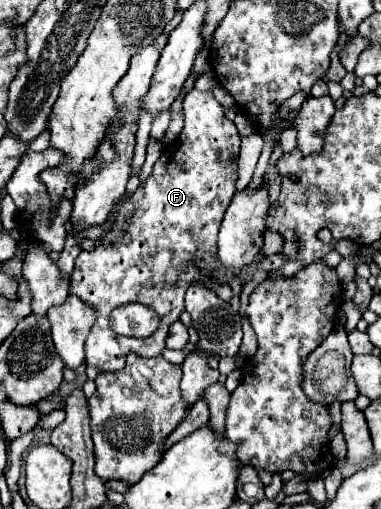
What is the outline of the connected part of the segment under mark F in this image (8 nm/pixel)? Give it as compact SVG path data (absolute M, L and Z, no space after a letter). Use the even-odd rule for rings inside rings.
M191 89L183 99L183 111L185 111L185 127L181 135L169 145L169 153L165 147L149 179L143 181L133 195L129 197L123 195L113 205L113 209L109 211L109 219L113 221L113 225L105 231L105 235L95 239L95 249L81 251L81 255L75 259L75 269L71 273L71 295L77 295L85 303L93 303L97 309L97 321L85 341L85 353L87 365L97 367L99 371L117 371L121 365L125 365L125 357L129 351L141 357L161 355L161 351L165 349L169 325L175 323L179 315L185 311L183 303L185 291L193 283L205 283L207 289L217 291L221 281L213 273L227 271L217 259L217 231L225 215L225 209L229 207L231 197L235 193L241 137L237 133L235 123L223 117L221 105L211 91ZM125 303L145 303L153 307L161 317L161 327L147 339L121 337L115 331L111 331L109 315L115 307Z

